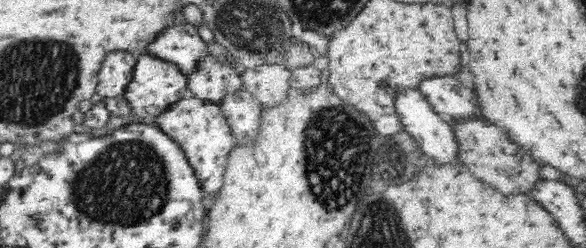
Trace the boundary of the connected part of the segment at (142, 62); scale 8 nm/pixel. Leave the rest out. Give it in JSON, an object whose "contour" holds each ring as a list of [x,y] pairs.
{"contour":[[[142,53],[137,56],[134,81],[130,83],[124,96],[135,109],[140,121],[153,121],[166,112],[172,104],[191,96],[189,87],[190,77],[184,75],[175,63],[160,59],[152,53]]]}

